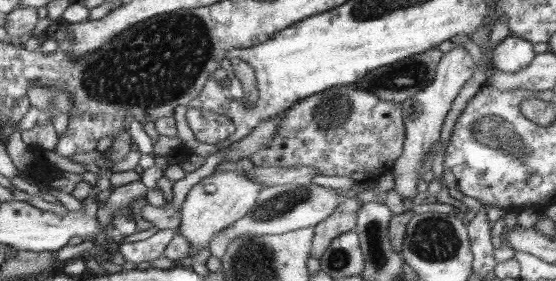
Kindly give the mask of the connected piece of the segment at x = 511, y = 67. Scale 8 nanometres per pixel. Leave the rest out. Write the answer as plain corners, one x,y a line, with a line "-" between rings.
508,35
489,50
489,64
507,73
523,70
536,55
533,43
522,38

